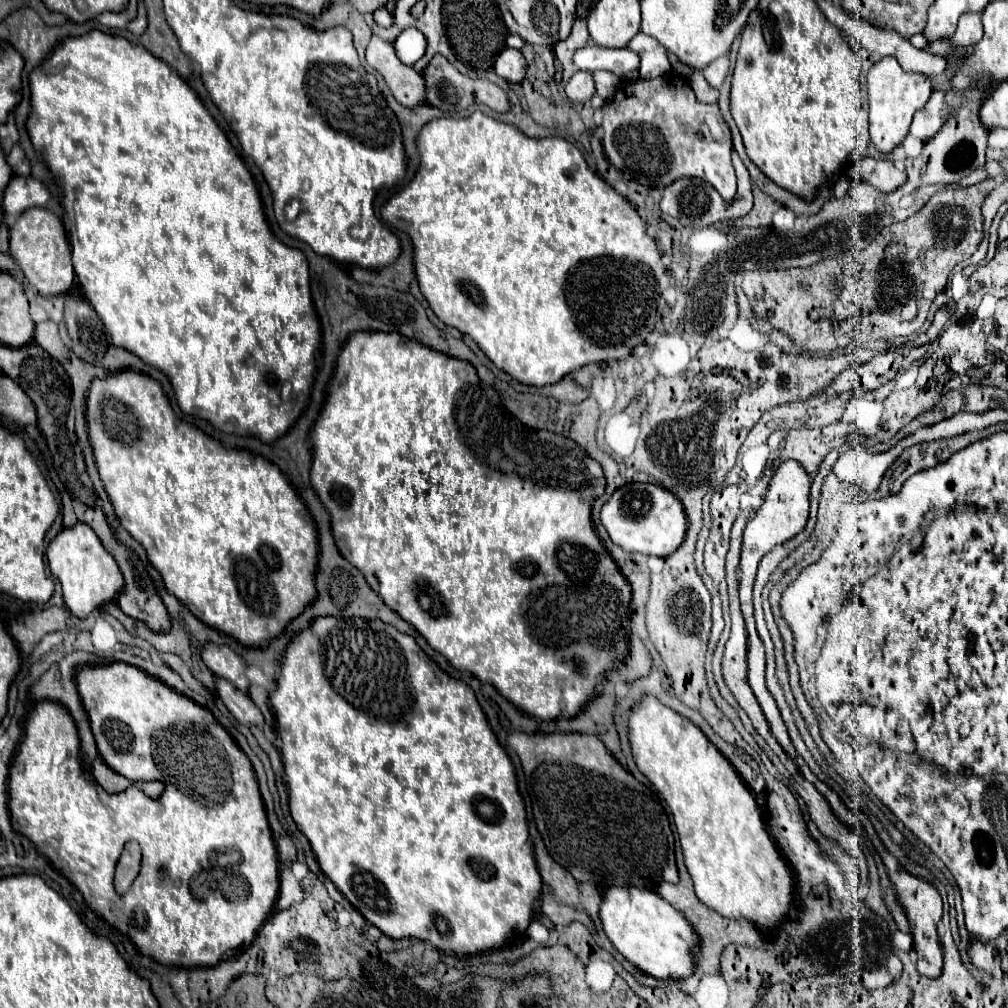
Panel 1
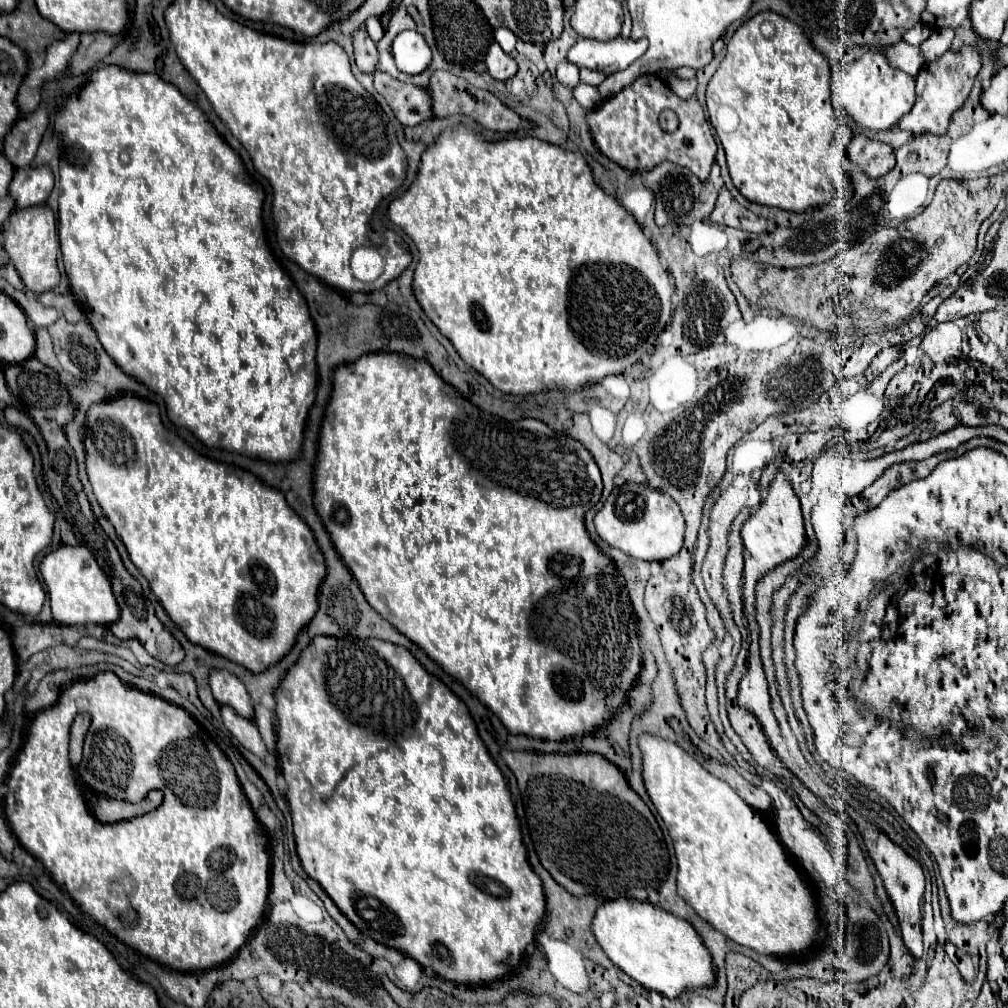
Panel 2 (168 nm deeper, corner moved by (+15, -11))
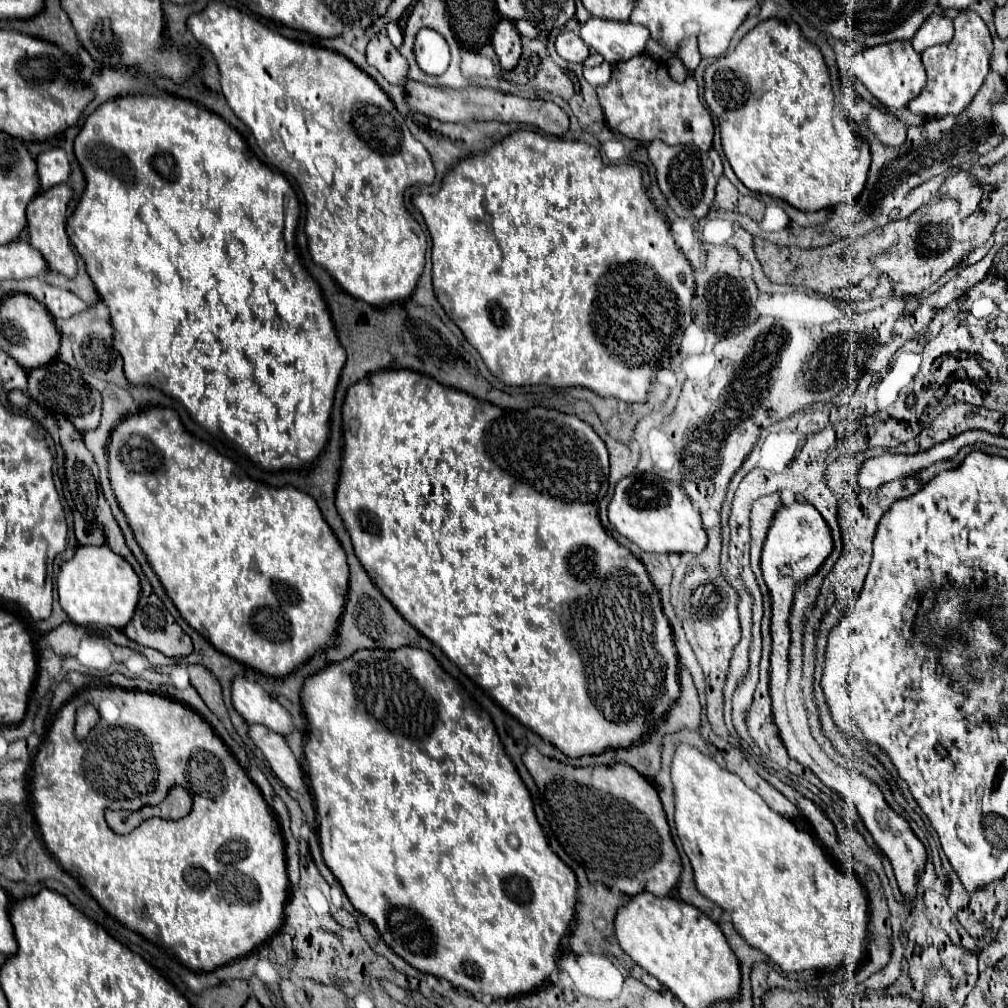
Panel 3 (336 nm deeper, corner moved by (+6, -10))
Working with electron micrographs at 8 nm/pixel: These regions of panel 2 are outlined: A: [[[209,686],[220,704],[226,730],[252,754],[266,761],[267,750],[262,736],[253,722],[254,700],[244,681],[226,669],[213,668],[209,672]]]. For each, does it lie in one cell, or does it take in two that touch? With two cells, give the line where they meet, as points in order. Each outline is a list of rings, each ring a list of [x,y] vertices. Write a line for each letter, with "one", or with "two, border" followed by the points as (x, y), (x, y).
A: two, border (220, 704), (225, 703), (238, 714), (252, 720)

